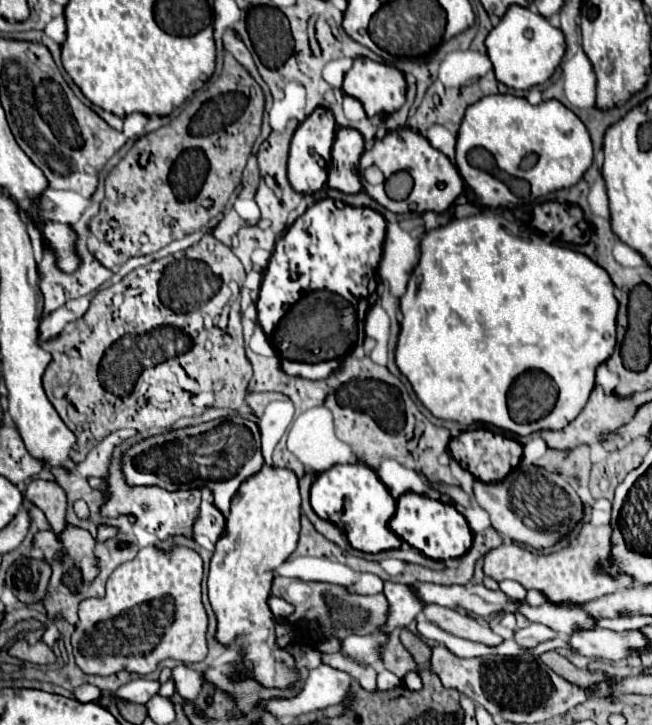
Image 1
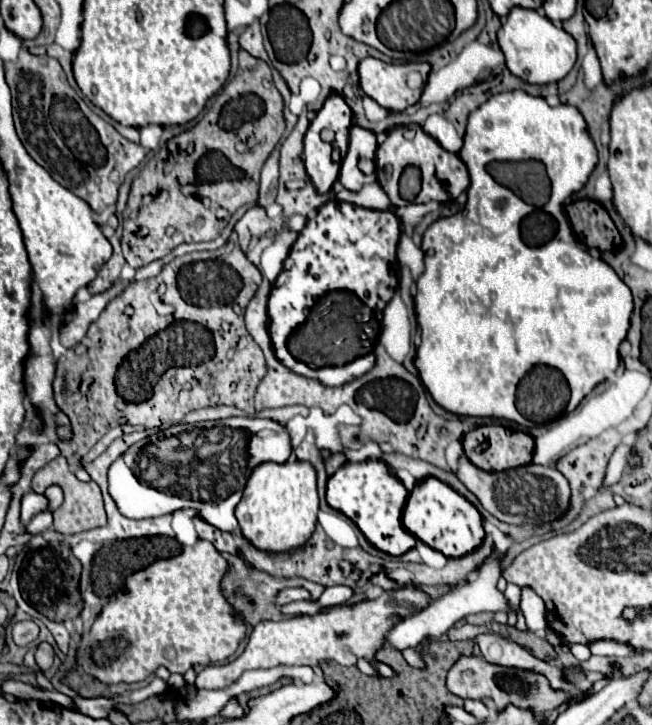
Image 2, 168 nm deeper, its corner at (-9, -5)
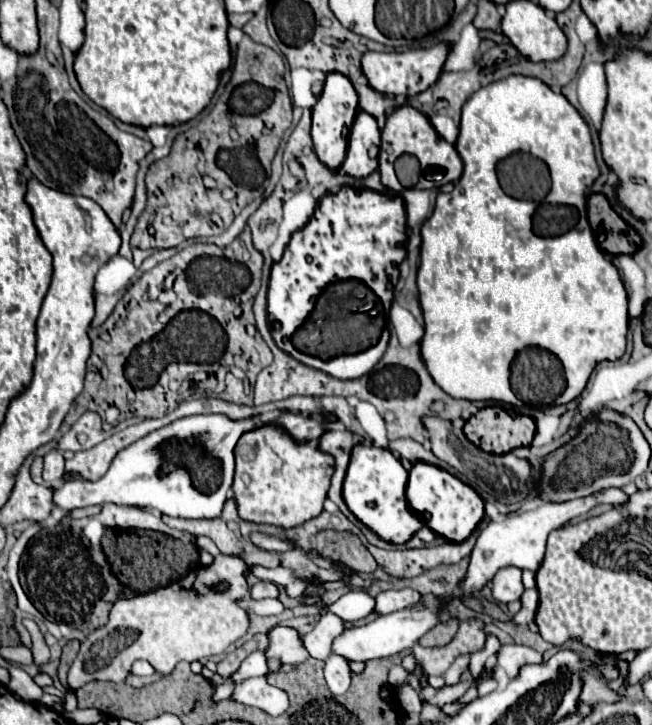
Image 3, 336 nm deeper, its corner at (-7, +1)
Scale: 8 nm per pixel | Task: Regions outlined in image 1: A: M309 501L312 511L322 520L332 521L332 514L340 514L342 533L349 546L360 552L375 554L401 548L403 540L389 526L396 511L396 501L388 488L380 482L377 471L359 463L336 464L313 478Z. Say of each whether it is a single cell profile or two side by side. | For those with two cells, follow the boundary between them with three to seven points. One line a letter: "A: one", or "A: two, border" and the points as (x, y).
A: one

